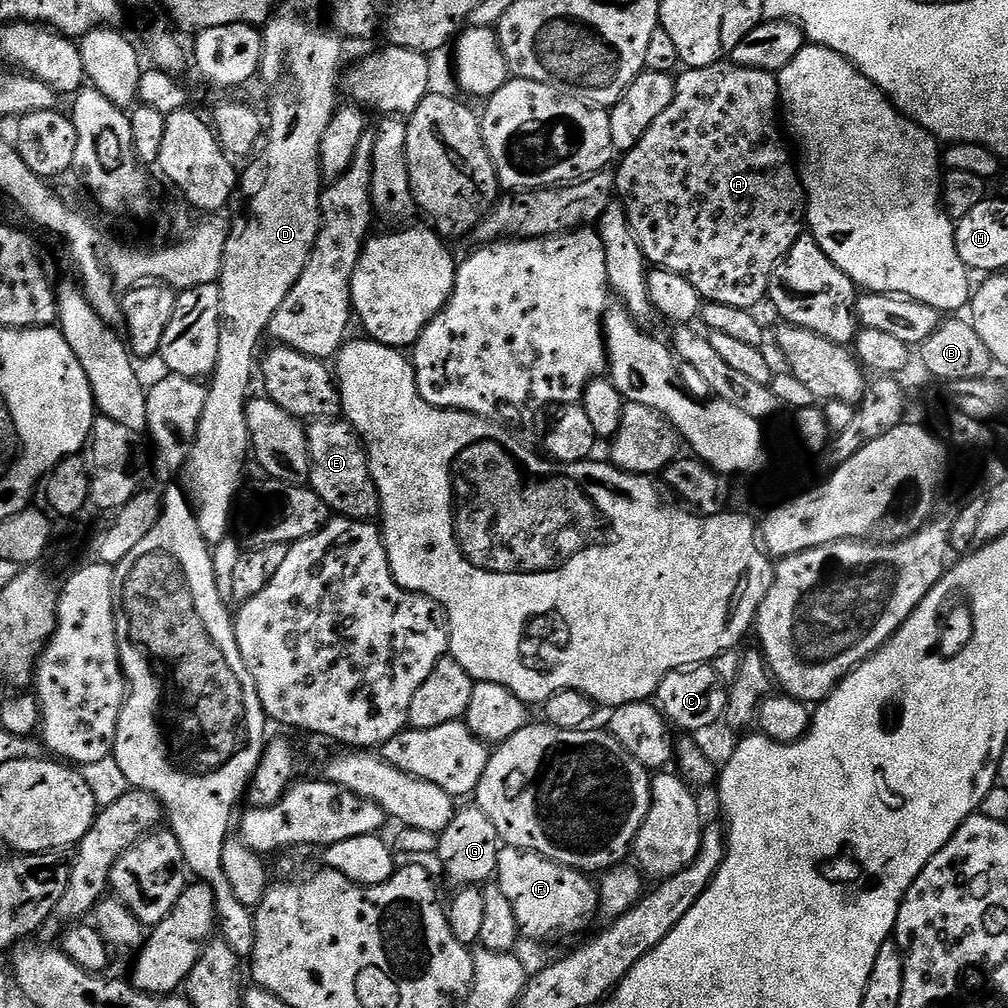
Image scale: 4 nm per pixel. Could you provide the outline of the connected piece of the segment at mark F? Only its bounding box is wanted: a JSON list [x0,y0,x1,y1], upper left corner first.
[495,847,601,940]

